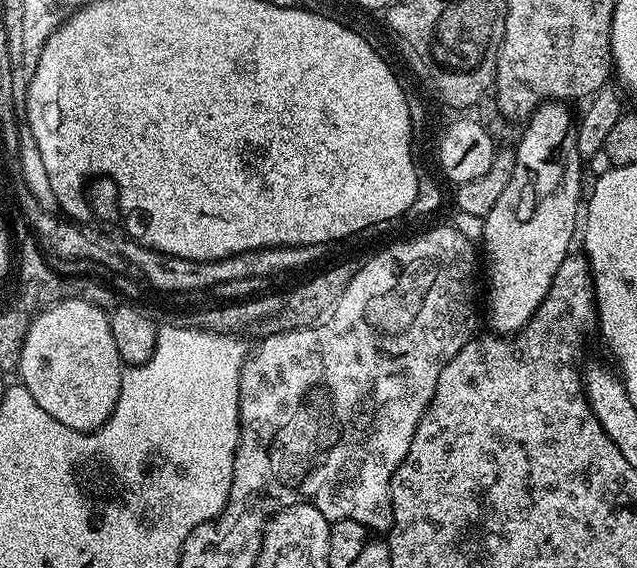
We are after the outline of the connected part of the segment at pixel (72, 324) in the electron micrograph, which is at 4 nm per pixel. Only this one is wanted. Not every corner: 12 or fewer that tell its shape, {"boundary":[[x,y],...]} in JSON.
{"boundary":[[108,311],[36,314],[21,385],[55,422],[106,424],[124,369]]}

